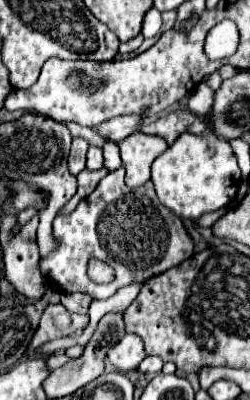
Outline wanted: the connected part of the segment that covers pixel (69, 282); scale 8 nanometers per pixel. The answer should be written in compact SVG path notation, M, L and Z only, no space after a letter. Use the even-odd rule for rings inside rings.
M122 167L110 171L72 213L56 215L52 235L56 239L56 247L38 263L42 277L50 279L50 283L54 283L62 293L80 291L92 299L108 299L120 287L142 283L194 255L194 241L186 233L180 217L172 215L172 211L158 201L152 181L130 189L124 183ZM90 259L108 263L116 273L114 281L106 285L92 283L86 273Z

